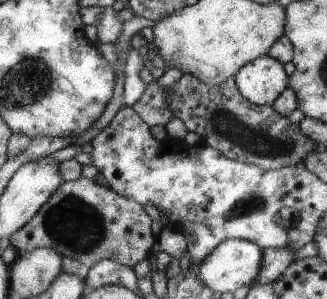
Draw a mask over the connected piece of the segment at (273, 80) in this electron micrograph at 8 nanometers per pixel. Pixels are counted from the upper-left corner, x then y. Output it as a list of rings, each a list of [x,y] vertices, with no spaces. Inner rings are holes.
[[[270,55],[249,62],[236,77],[241,93],[255,105],[273,105],[289,88],[284,64]]]

